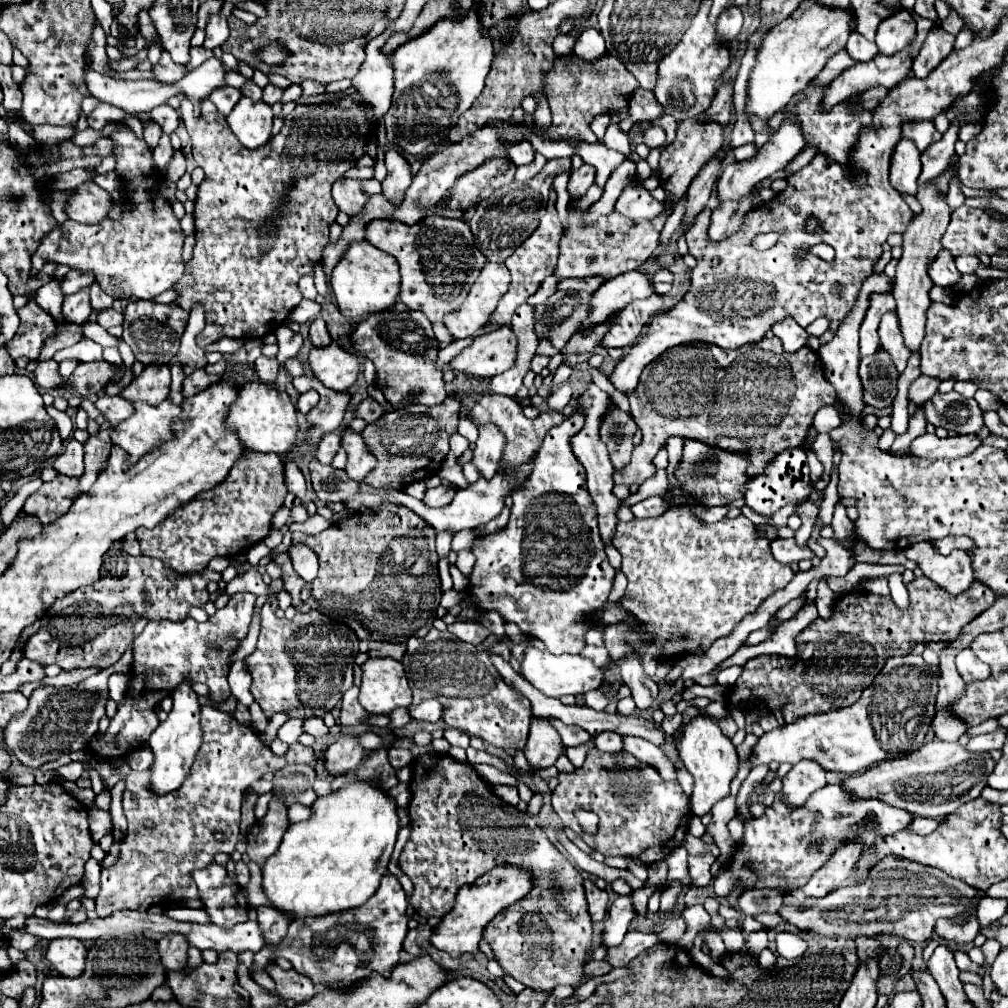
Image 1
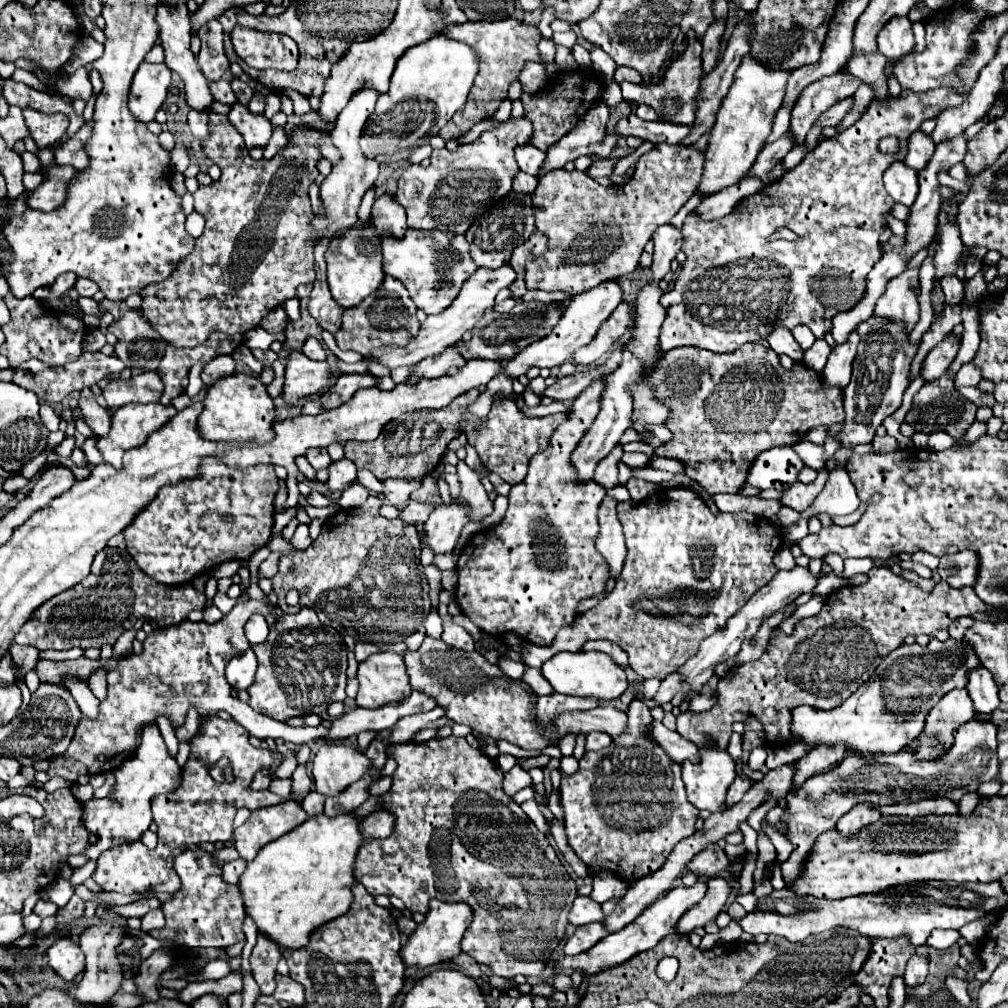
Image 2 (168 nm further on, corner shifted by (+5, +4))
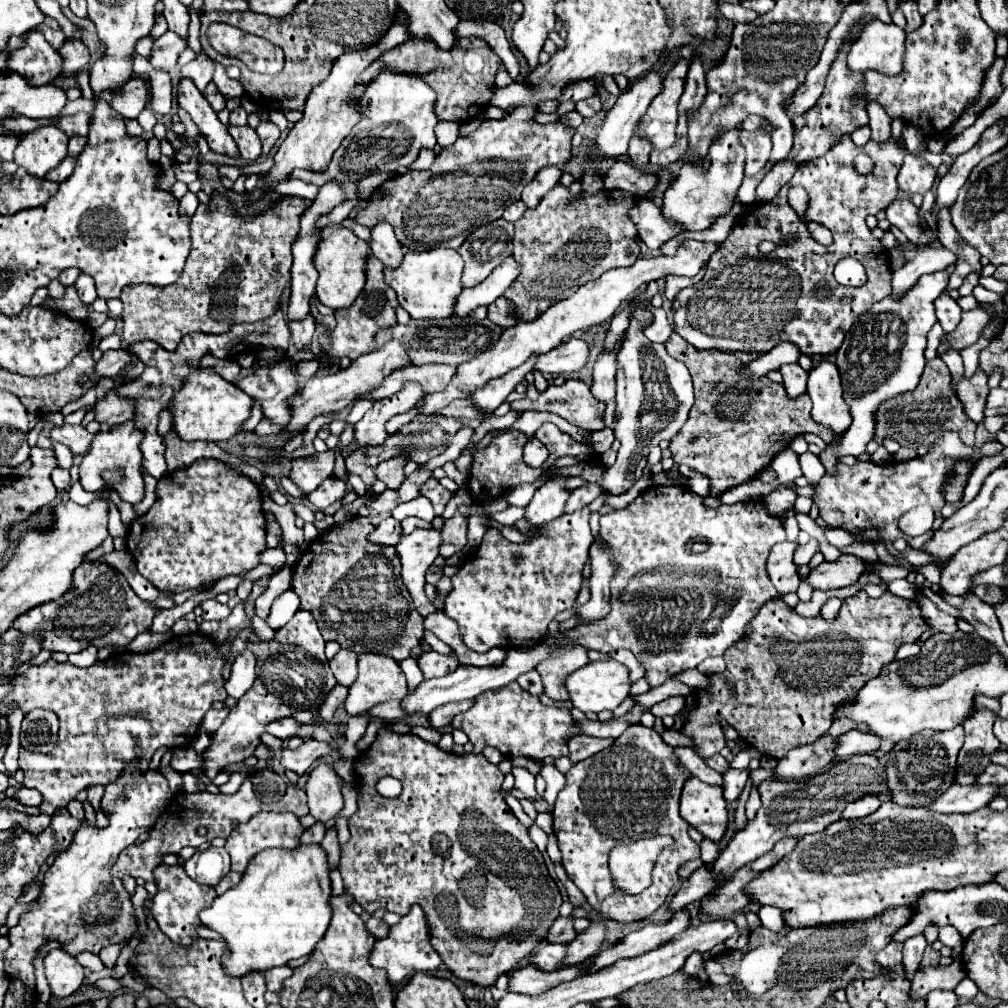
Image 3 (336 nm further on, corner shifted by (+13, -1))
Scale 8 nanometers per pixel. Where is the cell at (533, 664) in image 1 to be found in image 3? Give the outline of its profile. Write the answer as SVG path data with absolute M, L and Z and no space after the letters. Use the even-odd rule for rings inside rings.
M609 659L609 661L591 661L585 667L569 673L563 681L563 685L567 687L569 699L573 703L575 709L583 711L583 713L599 713L599 711L613 711L627 695L629 695L629 673L627 667L623 667L621 663Z

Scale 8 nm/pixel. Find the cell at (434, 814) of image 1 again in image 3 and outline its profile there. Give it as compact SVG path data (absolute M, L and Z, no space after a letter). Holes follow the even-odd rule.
M381 729L377 739L375 739L375 743L363 755L357 757L355 773L359 775L359 779L357 779L357 783L359 783L357 785L359 787L359 809L355 811L355 815L349 817L351 841L347 845L343 845L343 849L341 849L341 863L339 863L339 871L341 871L341 877L343 877L345 891L351 893L355 897L355 901L359 905L363 905L369 913L377 911L379 907L385 907L385 909L389 909L393 913L404 916L410 911L411 905L419 903L425 909L427 919L429 919L429 923L433 927L433 947L435 947L435 951L441 955L443 963L457 977L469 981L469 983L475 983L475 985L481 985L481 987L489 987L489 985L493 985L497 981L499 975L511 973L511 967L513 969L519 967L523 957L527 957L531 953L531 947L535 947L537 943L541 943L545 939L547 929L559 917L559 907L561 907L563 899L561 899L561 893L559 893L555 881L551 879L551 875L549 875L549 871L547 871L547 867L543 863L541 851L529 839L525 825L519 823L519 819L507 807L505 799L499 795L501 783L503 783L503 773L499 771L499 767L489 763L483 755L475 755L475 753L457 755L457 753L449 753L449 751L443 751L435 743L423 741L417 735L411 735L411 733L399 735L399 733ZM385 775L391 775L391 777L395 777L395 779L399 779L403 783L403 791L401 791L399 797L389 799L389 797L383 797L383 795L379 795L375 791L377 779L381 779Z

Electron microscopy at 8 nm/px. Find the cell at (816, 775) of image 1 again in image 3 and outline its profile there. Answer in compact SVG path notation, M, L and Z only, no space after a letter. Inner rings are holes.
M847 731L837 737L837 745L833 747L835 759L847 759L853 755L861 753L873 753L879 749L881 739L873 739L869 733L859 733L859 731Z

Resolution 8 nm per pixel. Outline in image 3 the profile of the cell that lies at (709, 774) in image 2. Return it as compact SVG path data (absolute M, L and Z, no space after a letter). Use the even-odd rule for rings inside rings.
M689 777L681 791L681 817L707 839L721 841L729 823L721 785L709 785L697 777Z

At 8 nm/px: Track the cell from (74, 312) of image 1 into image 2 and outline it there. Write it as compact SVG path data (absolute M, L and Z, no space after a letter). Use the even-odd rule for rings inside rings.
M79 278L75 282L75 290L81 294L81 296L93 296L97 292L97 282L93 280L87 280L87 278Z

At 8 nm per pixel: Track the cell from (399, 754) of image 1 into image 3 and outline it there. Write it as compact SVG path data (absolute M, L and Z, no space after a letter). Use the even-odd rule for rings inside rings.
M319 763L311 771L305 791L309 797L309 813L317 821L329 821L339 813L339 811L329 811L329 807L343 807L341 785L343 779L335 773L335 769L329 763Z

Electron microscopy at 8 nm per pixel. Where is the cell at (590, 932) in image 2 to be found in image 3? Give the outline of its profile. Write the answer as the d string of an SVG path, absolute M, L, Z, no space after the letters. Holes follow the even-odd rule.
M541 943L533 951L533 963L543 971L555 969L565 959L567 959L567 943L547 943L547 945Z

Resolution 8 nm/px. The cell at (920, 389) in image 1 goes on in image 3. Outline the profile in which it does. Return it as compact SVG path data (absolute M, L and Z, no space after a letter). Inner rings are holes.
M977 307L973 311L965 311L963 317L961 317L961 323L957 325L957 329L953 333L947 333L945 341L939 343L937 353L939 355L945 353L947 347L951 347L955 351L961 351L961 349L969 347L971 343L977 341L979 331L987 325L987 321L989 321L989 315L981 307Z

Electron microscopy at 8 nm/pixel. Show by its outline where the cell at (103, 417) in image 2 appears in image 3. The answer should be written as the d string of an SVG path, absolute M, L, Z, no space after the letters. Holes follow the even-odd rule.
M63 425L51 429L51 439L67 445L73 453L87 453L93 433L89 433L83 425Z

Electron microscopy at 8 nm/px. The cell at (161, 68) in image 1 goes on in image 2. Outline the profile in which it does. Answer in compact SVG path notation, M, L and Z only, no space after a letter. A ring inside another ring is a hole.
M141 64L129 92L129 110L141 122L151 122L163 106L171 86L171 70L165 64Z

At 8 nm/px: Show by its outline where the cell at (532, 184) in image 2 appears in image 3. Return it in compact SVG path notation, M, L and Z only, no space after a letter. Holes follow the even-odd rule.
M519 199L519 201L515 201L515 203L511 203L509 207L505 207L505 213L503 213L503 217L507 219L507 221L511 221L511 223L515 223L521 215L523 215L523 211L527 209L527 205Z

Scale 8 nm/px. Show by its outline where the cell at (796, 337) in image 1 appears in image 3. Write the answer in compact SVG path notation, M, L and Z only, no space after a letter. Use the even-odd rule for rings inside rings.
M799 363L781 365L779 371L781 371L781 375L783 375L783 385L785 385L785 389L787 389L787 393L789 393L791 397L797 397L797 395L805 393L807 371L803 371Z

